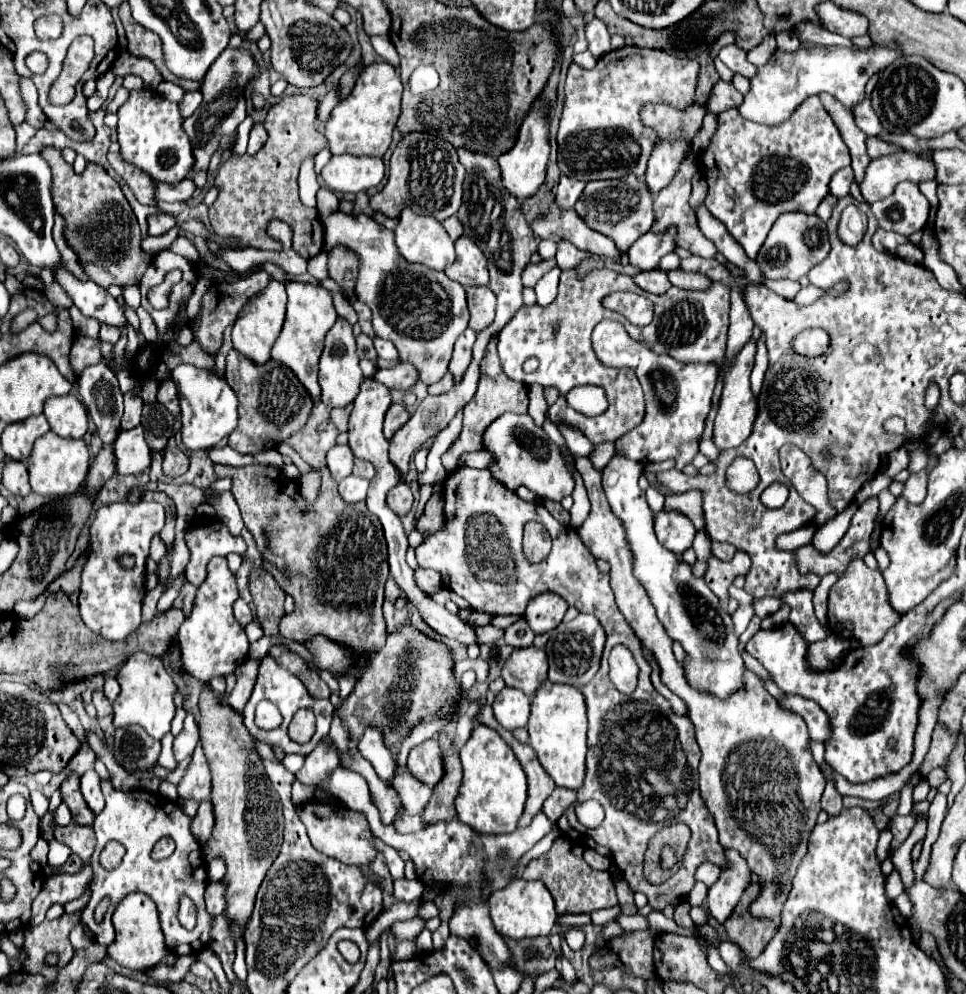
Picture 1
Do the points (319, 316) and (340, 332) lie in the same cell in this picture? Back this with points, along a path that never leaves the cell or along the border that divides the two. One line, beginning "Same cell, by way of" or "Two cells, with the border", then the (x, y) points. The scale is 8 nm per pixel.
Two cells, with the border (320, 401), (321, 388), (318, 382), (319, 359), (324, 349), (326, 334), (339, 318)

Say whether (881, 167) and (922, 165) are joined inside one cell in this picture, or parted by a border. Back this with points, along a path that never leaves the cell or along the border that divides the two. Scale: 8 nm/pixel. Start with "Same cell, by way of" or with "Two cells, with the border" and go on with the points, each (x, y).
Same cell, by way of (901, 171)

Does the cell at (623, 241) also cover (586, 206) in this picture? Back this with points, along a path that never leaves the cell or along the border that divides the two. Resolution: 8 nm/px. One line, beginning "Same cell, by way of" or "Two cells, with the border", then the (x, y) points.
Same cell, by way of (600, 225)

